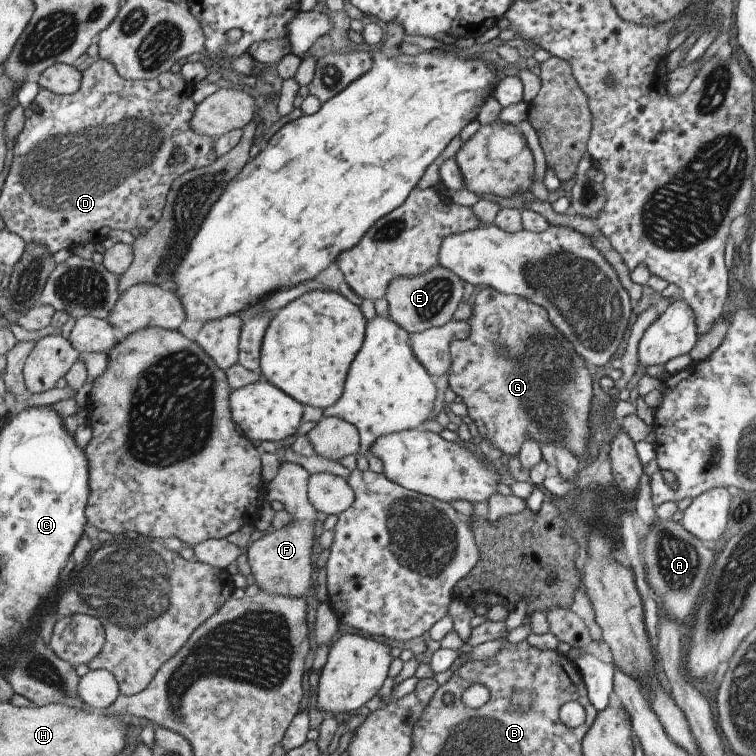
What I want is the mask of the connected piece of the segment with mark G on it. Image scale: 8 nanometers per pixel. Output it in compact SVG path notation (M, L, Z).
M486 287L477 292L470 306L471 313L467 319L467 324L469 324L467 338L451 340L449 342L450 364L447 372L447 384L457 396L461 397L462 403L465 404L466 415L469 416L477 427L479 436L485 437L489 441L491 448L498 449L501 454L507 454L507 456L518 454L523 441L531 438L539 446L541 444L552 443L559 450L573 455L577 460L579 459L584 463L585 461L587 462L587 442L591 436L588 426L588 415L589 406L591 406L592 378L589 376L589 372L584 365L585 361L575 352L571 343L563 338L563 334L559 334L559 330L555 330L555 326L551 324L545 309L520 296L501 294L491 287Z

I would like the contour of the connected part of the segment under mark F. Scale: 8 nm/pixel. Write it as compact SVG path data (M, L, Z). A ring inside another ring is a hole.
M283 462L275 478L265 485L265 498L268 501L277 500L283 510L291 516L291 522L281 530L270 529L265 534L249 543L245 551L250 574L260 593L276 594L277 596L291 596L302 598L314 586L311 580L314 566L310 556L312 544L315 540L313 530L317 510L311 506L306 494L306 484L309 473L295 463Z

